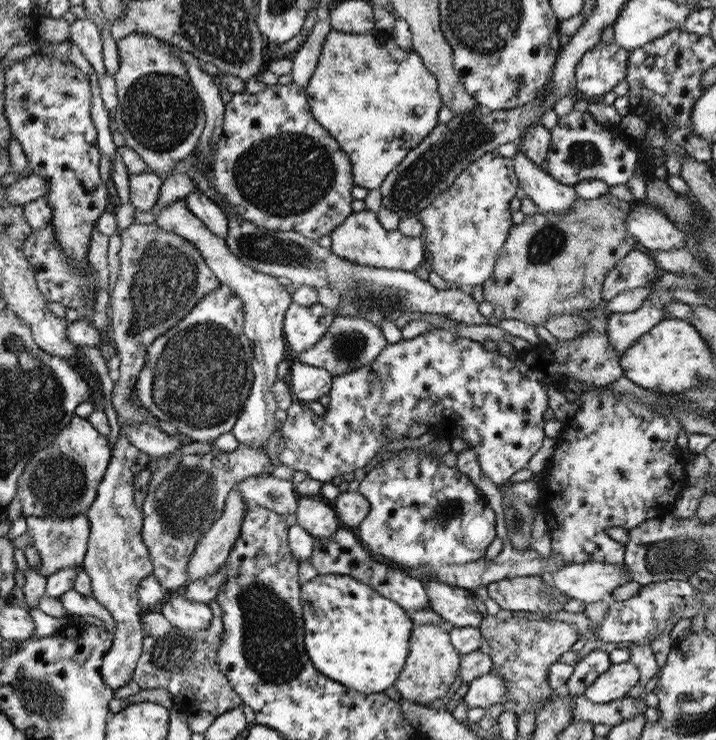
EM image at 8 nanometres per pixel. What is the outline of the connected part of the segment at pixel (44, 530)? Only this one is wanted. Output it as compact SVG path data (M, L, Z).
M84 514L64 518L55 516L26 516L26 532L39 554L38 573L47 577L61 568L81 567L88 540L89 523Z

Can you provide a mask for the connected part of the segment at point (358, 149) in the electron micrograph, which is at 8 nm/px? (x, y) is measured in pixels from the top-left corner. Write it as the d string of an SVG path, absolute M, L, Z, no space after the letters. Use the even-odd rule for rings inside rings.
M330 29L325 35L323 43L321 43L319 56L315 65L315 70L309 82L303 88L306 91L306 98L309 106L309 112L312 117L324 128L335 141L339 148L349 157L349 163L351 163L351 180L354 182L354 186L360 186L367 189L367 191L377 189L381 182L385 179L385 176L395 170L395 166L405 158L405 154L411 148L415 148L421 140L424 140L425 136L435 128L437 124L437 112L441 108L441 101L439 93L437 92L437 83L435 77L425 69L419 55L413 51L413 49L401 49L389 33L379 31L378 29L369 29L367 33L344 33Z

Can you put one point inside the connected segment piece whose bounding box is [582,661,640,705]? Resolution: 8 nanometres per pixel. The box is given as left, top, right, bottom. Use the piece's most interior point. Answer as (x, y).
(615, 682)

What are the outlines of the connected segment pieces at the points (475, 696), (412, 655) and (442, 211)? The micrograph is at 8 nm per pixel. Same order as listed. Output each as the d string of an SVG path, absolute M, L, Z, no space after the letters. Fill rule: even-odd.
M490 672L471 680L467 686L467 692L462 698L467 709L489 708L498 707L507 694L508 688L506 688L504 679Z
M439 624L413 625L409 635L408 653L403 669L395 680L395 689L401 699L419 705L438 700L449 691L450 684L455 680L458 672L460 660L461 654L449 642L449 633Z
M493 150L469 163L444 192L417 214L422 225L417 238L424 247L426 268L438 274L443 282L457 284L457 288L482 286L493 274L500 248L512 226L509 203L515 197L517 188L518 181L514 175L512 158L504 158Z

